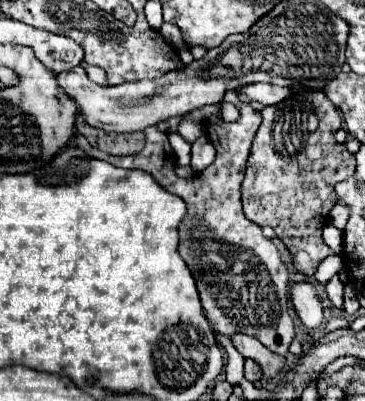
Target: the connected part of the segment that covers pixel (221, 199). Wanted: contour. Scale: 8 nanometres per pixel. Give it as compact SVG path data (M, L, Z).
M237 104L237 108L241 112L237 122L225 122L219 116L211 116L207 120L205 126L217 156L205 172L191 180L183 180L175 174L167 134L159 132L155 126L145 130L147 144L143 152L135 156L109 156L97 148L91 148L87 138L81 134L75 134L73 142L89 156L123 168L139 168L141 156L143 170L149 172L167 192L185 200L187 216L183 218L185 230L179 230L179 254L195 276L201 304L207 310L209 320L215 322L215 330L227 338L233 338L235 334L253 336L273 352L285 356L293 340L293 320L287 312L289 270L281 260L277 246L261 234L257 224L245 218L239 204L239 186L245 176L245 164L253 136L261 124L261 114L249 104Z

